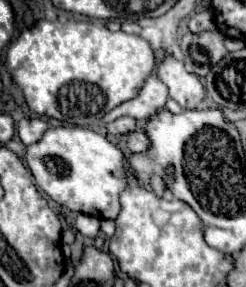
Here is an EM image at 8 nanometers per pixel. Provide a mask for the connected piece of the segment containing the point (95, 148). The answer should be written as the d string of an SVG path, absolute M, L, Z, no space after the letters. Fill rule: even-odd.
M50 127L40 141L26 147L26 163L40 189L56 203L98 219L118 217L118 195L126 189L128 171L122 151L104 135L84 127Z

